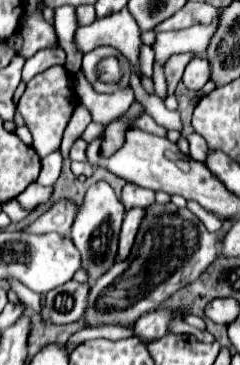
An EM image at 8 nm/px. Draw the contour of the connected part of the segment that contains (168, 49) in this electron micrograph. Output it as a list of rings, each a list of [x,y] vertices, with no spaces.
[[[218,18],[210,26],[196,24],[196,26],[186,28],[186,30],[156,34],[156,42],[152,44],[155,54],[152,79],[155,94],[163,101],[167,97],[167,84],[163,71],[164,60],[168,60],[168,56],[178,54],[178,52],[202,54],[206,50],[206,46],[208,46],[208,42],[210,42],[216,26],[218,26]]]

